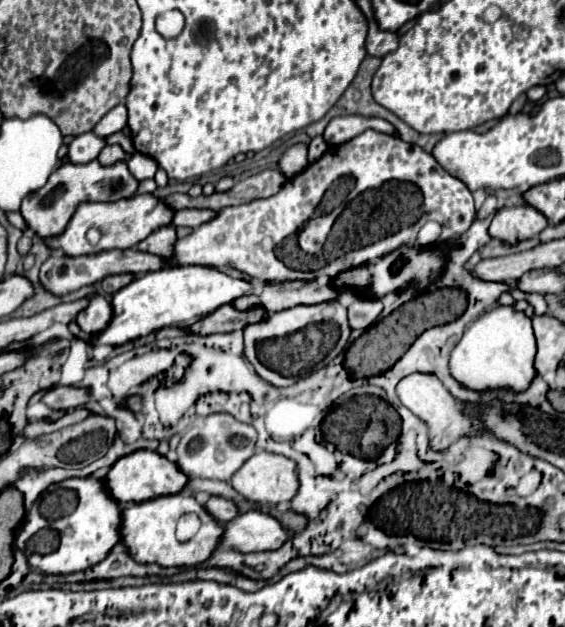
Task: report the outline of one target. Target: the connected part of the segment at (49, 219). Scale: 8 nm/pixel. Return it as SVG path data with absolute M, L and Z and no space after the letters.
M97 160L89 164L65 162L61 168L57 168L49 176L47 184L39 192L23 200L21 214L29 224L31 234L39 238L51 238L65 230L67 222L71 220L75 208L81 202L115 202L121 198L131 198L135 190L137 190L137 180L131 176L125 162L117 162L115 166L109 166L109 168L103 168Z

